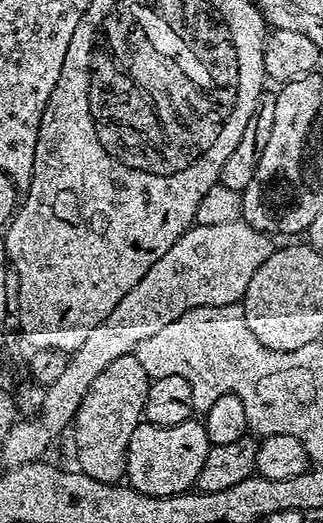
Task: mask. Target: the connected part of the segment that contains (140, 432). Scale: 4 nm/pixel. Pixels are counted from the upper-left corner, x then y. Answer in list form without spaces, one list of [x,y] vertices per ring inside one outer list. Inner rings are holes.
[[[147,420],[141,421],[130,436],[126,459],[126,482],[132,489],[150,495],[174,496],[191,491],[196,485],[210,443],[203,421],[189,420],[177,426],[156,426]]]

